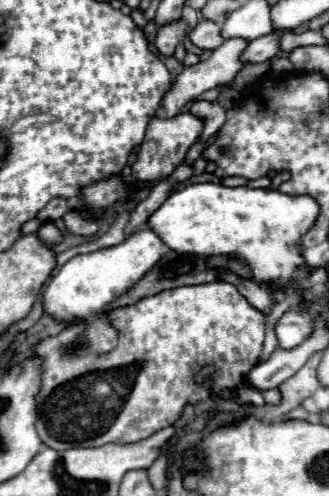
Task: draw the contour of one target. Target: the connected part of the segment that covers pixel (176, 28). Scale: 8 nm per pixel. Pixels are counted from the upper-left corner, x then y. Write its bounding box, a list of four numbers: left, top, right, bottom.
[155,19,187,55]

